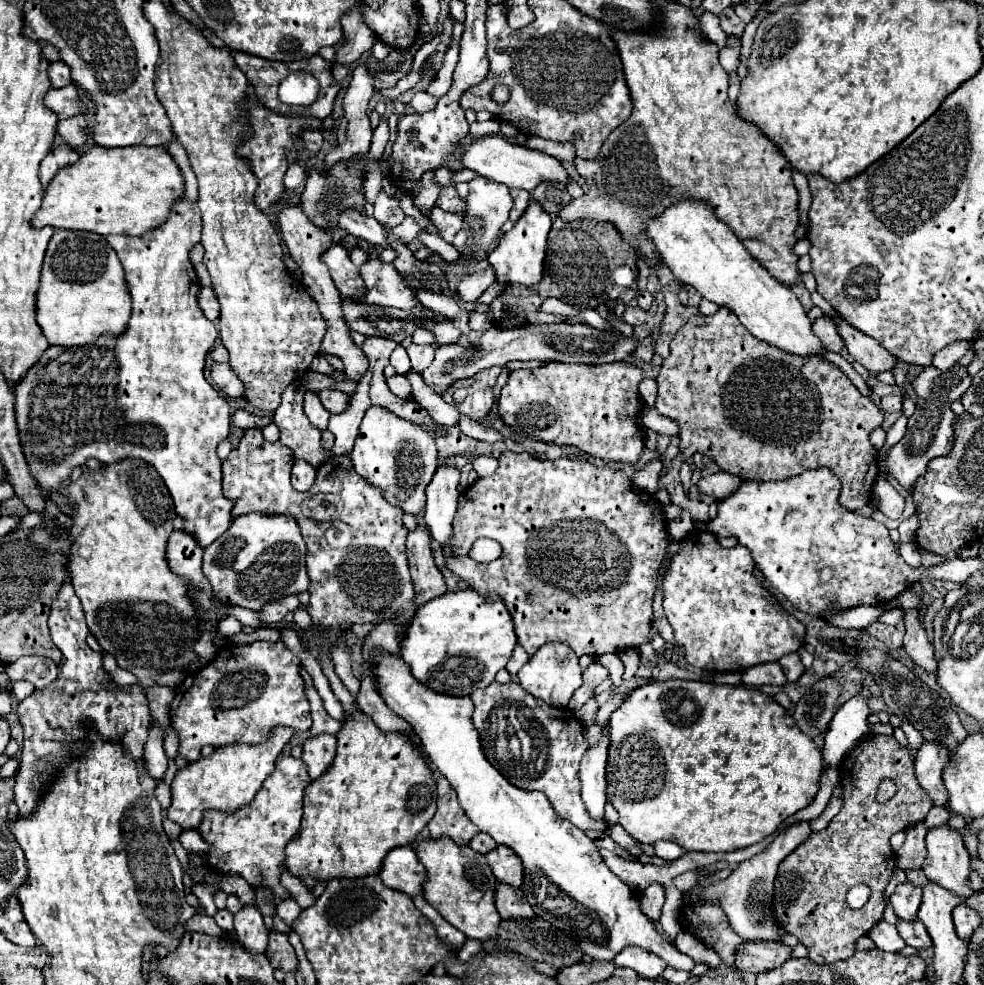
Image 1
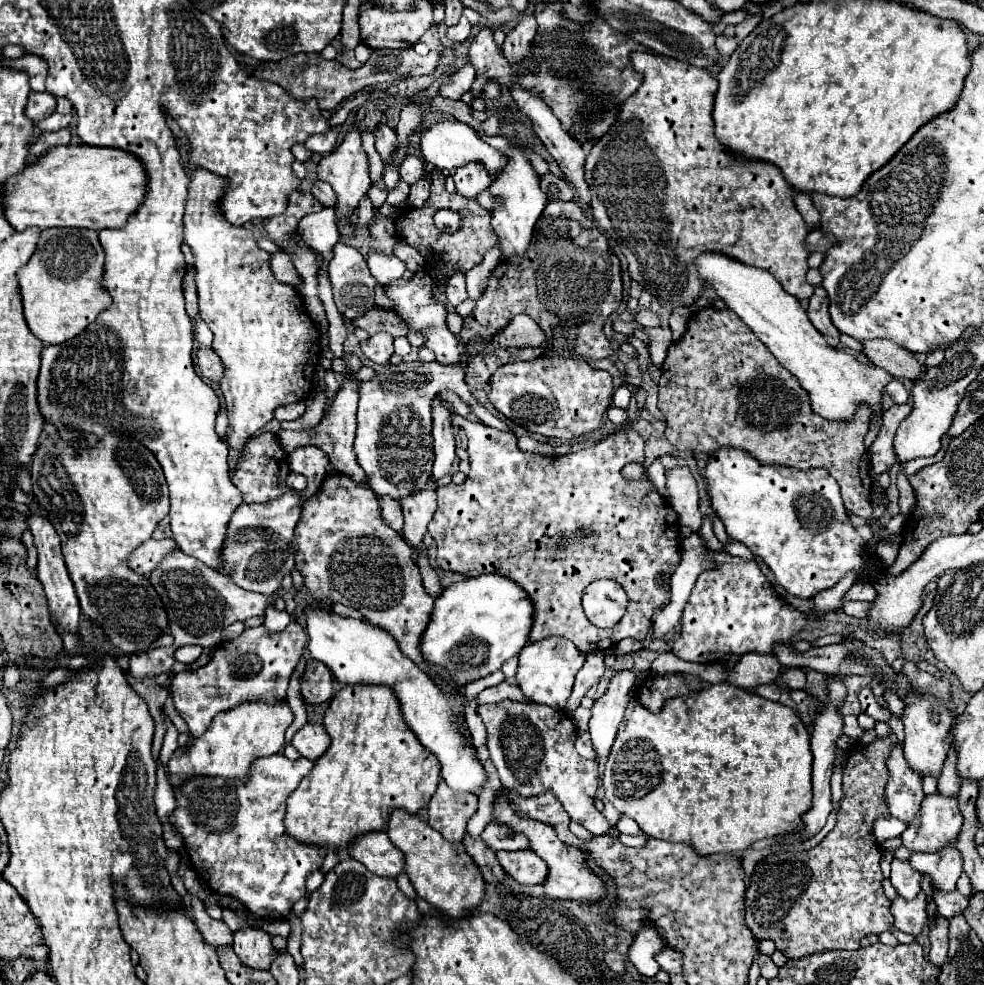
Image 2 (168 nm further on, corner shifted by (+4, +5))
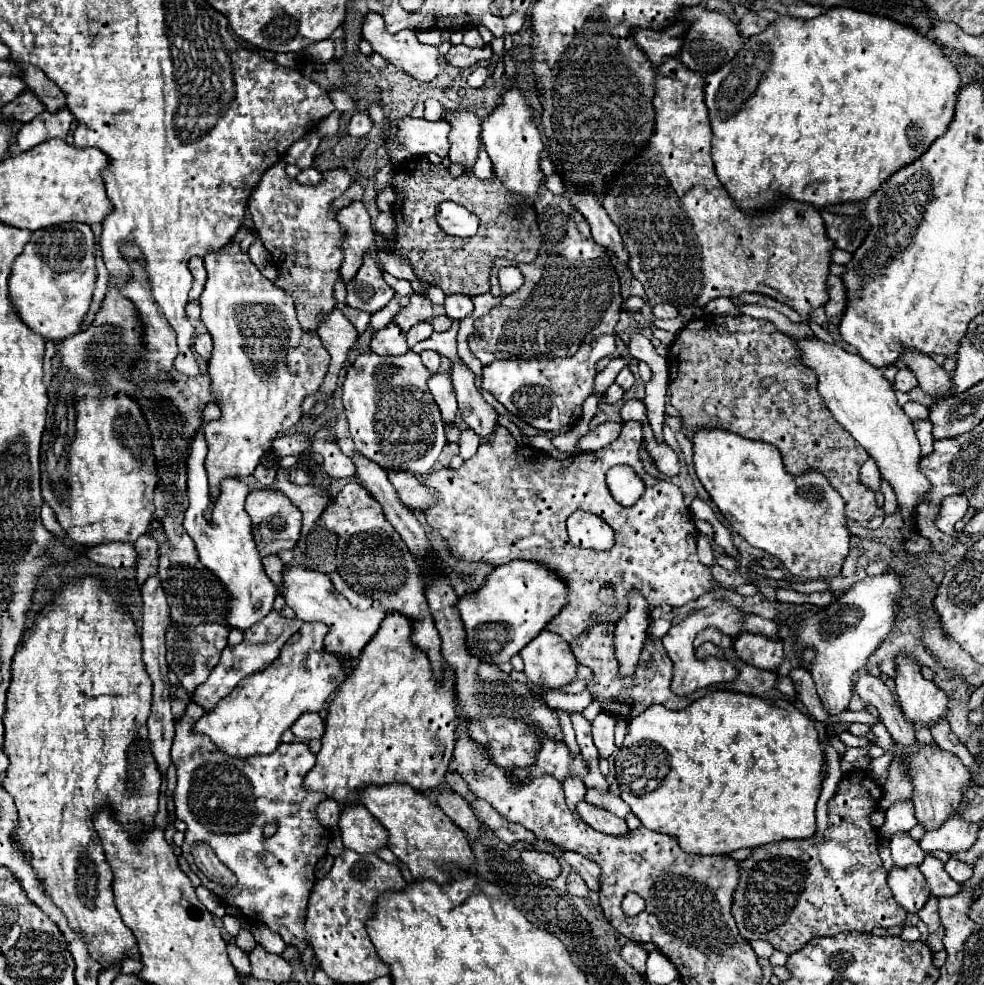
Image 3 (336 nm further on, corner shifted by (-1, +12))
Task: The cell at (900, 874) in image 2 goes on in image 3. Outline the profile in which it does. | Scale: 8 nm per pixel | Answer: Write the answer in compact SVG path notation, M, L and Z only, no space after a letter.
M909 832L893 834L891 840L889 840L889 848L891 848L893 862L897 866L909 866L909 864L917 866L925 858L925 852L919 848L919 842L913 840L909 836Z

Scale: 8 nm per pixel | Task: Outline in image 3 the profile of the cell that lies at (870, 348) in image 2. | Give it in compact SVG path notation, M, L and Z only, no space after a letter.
M907 350L901 358L901 364L905 364L907 368L911 368L917 374L919 386L925 394L929 394L931 398L943 398L953 390L953 382L951 382L951 374L945 372L941 366L937 366L929 356L915 352L915 350Z

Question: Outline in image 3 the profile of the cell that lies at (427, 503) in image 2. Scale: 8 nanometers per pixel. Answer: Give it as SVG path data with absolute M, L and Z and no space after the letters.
M387 472L389 482L393 484L393 488L397 490L399 500L409 506L409 508L417 508L417 510L425 510L431 504L435 504L435 494L431 492L431 488L423 486L411 472Z

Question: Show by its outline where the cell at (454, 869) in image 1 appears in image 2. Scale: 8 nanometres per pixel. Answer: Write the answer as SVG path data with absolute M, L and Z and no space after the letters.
M406 811L392 813L388 821L388 837L406 855L406 875L410 877L418 897L426 899L432 907L456 921L464 919L472 909L480 907L486 885L478 865L466 853L462 843L446 841L428 823Z

